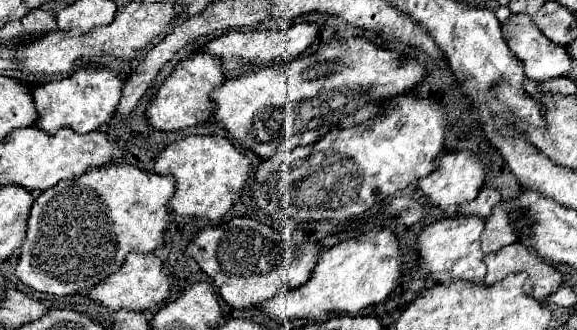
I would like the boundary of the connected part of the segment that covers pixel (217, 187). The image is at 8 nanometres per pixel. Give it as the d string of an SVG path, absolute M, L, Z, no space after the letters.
M187 136L183 140L177 140L177 142L169 144L163 152L157 154L155 164L153 164L153 172L163 174L163 176L165 174L171 174L175 178L175 194L173 194L173 198L167 204L167 208L171 212L181 214L181 216L195 216L195 218L219 220L235 204L235 200L241 194L241 188L249 180L251 160L243 152L239 152L231 144L231 140L227 140L223 136Z

